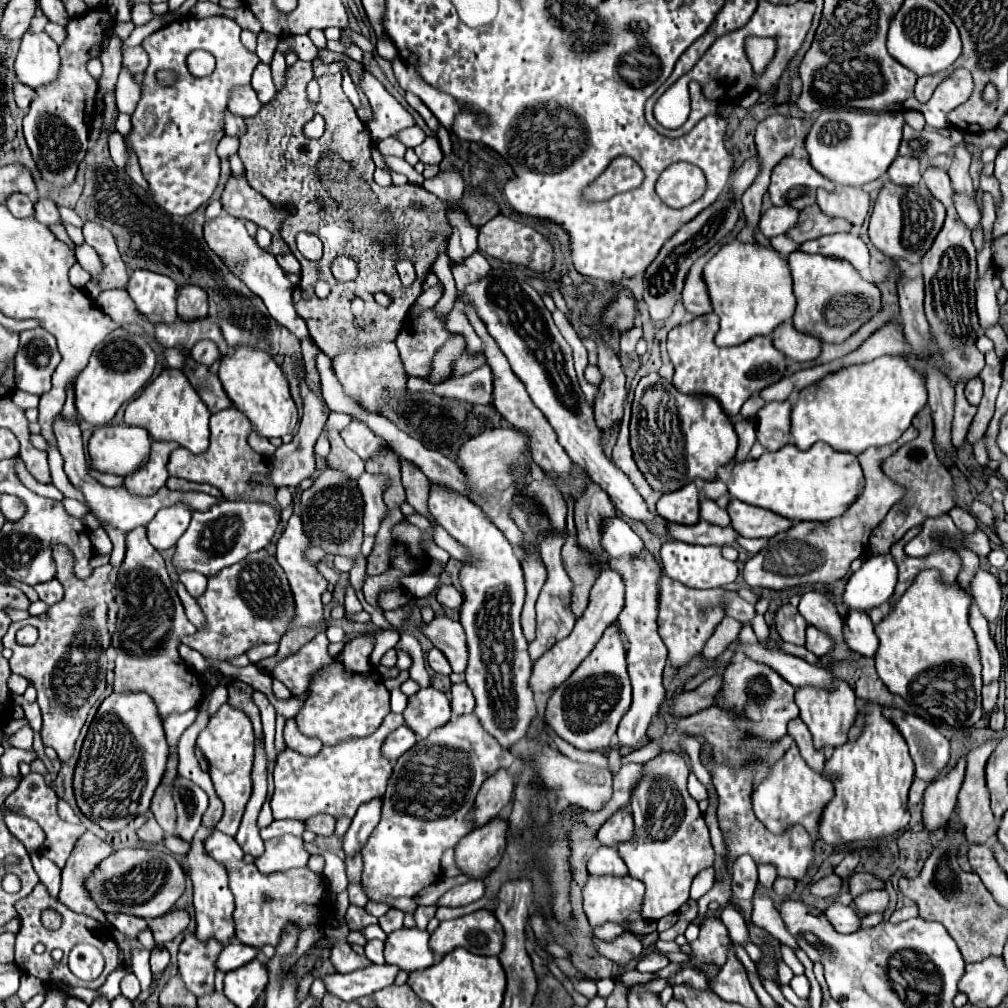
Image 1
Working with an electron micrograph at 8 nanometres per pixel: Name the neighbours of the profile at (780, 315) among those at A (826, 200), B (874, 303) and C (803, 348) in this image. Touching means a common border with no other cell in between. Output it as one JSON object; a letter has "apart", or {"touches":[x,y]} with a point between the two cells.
{"A":"apart","B":{"touches":[792,287]},"C":{"touches":[779,325]}}

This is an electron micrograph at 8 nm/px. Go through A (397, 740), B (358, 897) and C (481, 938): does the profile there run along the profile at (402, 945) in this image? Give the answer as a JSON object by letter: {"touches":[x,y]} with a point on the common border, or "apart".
{"A":"apart","B":"apart","C":{"touches":[431,948]}}

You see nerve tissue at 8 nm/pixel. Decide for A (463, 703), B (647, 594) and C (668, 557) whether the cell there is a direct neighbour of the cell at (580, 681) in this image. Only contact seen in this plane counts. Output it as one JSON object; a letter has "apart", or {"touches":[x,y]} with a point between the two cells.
{"A":"apart","B":{"touches":[628,676]},"C":"apart"}

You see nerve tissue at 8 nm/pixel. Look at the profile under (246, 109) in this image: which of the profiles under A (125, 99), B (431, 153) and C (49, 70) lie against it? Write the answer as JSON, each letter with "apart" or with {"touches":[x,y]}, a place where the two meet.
{"A":"apart","B":"apart","C":"apart"}

